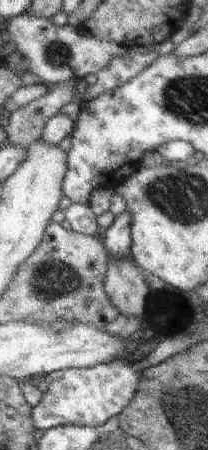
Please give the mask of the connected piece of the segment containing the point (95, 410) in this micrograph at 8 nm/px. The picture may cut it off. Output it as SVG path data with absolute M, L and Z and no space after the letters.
M125 359L109 360L95 364L91 368L65 368L47 374L49 390L42 394L41 401L33 408L31 420L37 430L48 430L57 426L75 425L101 426L112 418L118 416L133 399L137 384L144 376L144 370L137 372L133 363Z

